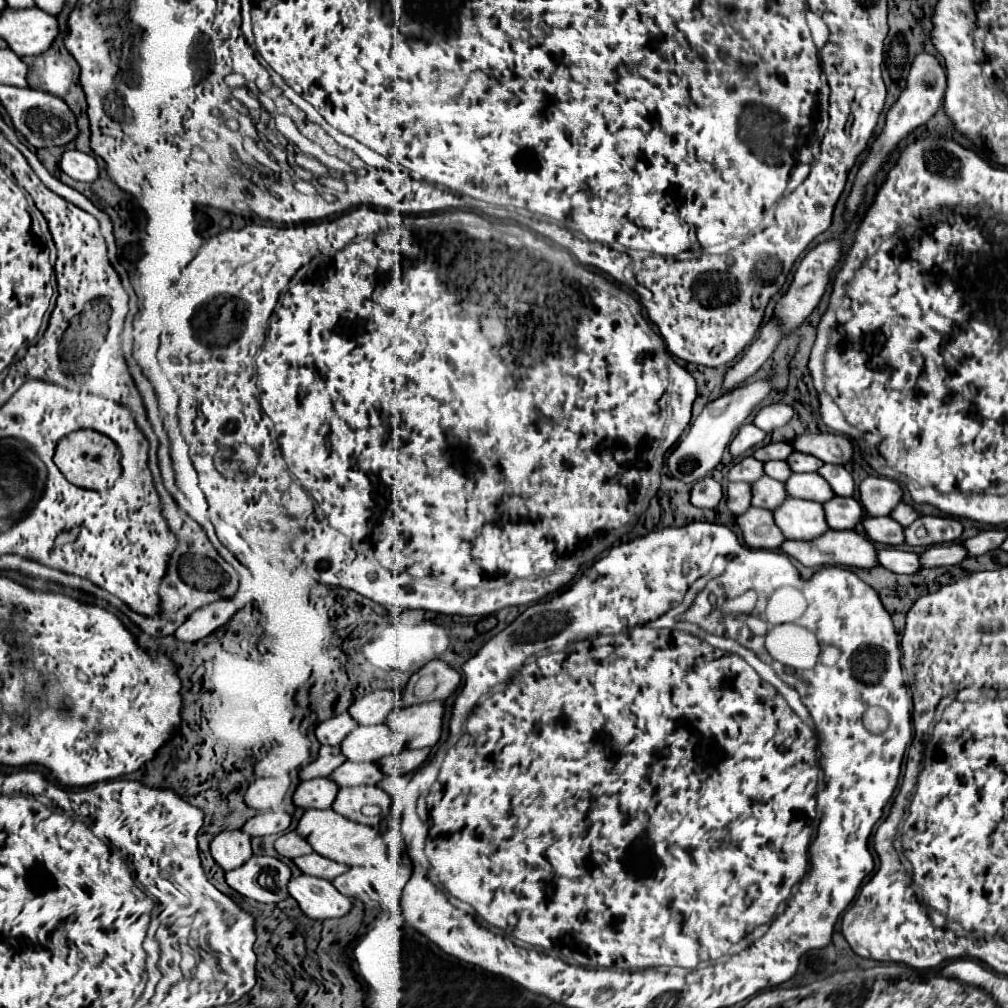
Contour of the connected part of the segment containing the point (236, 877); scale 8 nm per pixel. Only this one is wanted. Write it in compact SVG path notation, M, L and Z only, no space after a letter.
M251 856L243 866L225 874L227 884L239 894L263 902L279 904L285 900L291 870L273 856Z

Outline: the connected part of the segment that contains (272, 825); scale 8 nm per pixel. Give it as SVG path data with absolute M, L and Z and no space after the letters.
M259 812L257 816L249 818L241 830L249 836L269 836L285 832L289 824L291 816L287 812Z

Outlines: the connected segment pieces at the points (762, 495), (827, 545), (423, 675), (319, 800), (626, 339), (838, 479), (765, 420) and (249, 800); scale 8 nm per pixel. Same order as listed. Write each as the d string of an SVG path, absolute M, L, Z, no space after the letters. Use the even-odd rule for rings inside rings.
M763 476L757 482L753 482L751 488L753 488L751 504L753 506L763 504L763 508L767 508L767 510L775 510L787 498L785 484L779 480L773 480L769 476Z
M827 530L819 538L813 540L785 540L781 550L793 556L803 566L853 566L853 568L873 568L877 566L877 550L875 546L855 530Z
M431 660L411 676L405 690L399 694L399 702L403 704L403 708L407 708L421 702L445 700L459 688L459 684L459 672L455 672L449 664L441 660Z
M315 778L307 782L299 782L293 794L293 804L309 810L309 808L329 808L339 792L339 786L329 778Z
M360 205L319 224L225 230L209 238L187 264L173 286L169 306L163 310L161 319L156 322L156 318L137 318L136 314L135 338L145 324L163 329L157 352L159 370L163 378L169 378L167 382L179 396L179 428L187 438L191 462L199 474L199 486L211 506L210 521L220 542L244 566L252 573L260 570L259 594L255 600L271 602L273 608L274 595L273 598L263 596L262 589L268 564L257 562L255 556L295 572L305 566L309 576L317 582L355 590L383 606L433 610L449 616L485 616L505 606L537 602L569 584L583 562L611 548L638 522L641 512L659 490L664 456L689 426L691 406L697 398L693 376L667 354L665 342L657 332L653 354L653 329L642 314L642 306L629 292L605 276L591 274L581 264L577 266L567 250L555 248L519 224L493 224L465 212L411 216L393 210L377 212L368 205ZM237 442L259 448L259 464L243 482L225 480L213 466L215 452Z
M825 464L823 468L819 468L819 474L829 482L831 490L835 492L835 496L853 496L855 484L853 484L851 474L843 466Z
M775 402L775 404L769 404L769 406L763 406L757 416L755 416L755 426L759 426L761 430L765 432L773 432L781 426L785 426L793 416L793 408L783 404L783 402Z
M257 778L243 792L243 802L253 810L265 810L275 804L281 804L289 780L285 778Z

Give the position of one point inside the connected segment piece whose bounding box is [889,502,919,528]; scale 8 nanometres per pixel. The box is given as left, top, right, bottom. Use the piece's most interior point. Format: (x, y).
(904, 514)

